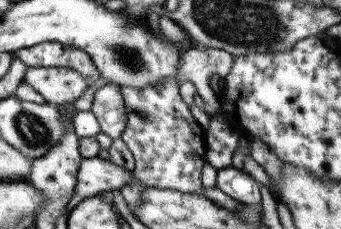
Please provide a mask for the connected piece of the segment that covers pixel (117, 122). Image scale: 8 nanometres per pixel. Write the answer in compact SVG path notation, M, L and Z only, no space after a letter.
M109 83L94 94L90 111L96 116L103 134L119 138L127 126L127 111L120 86Z

